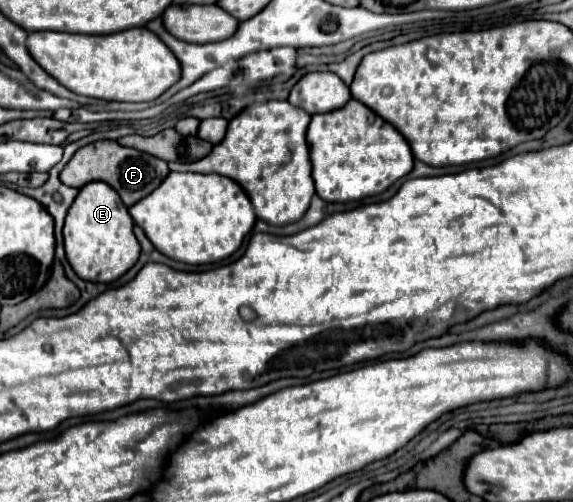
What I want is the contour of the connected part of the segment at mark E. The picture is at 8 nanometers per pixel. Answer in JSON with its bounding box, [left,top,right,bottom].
[63,181,141,283]

